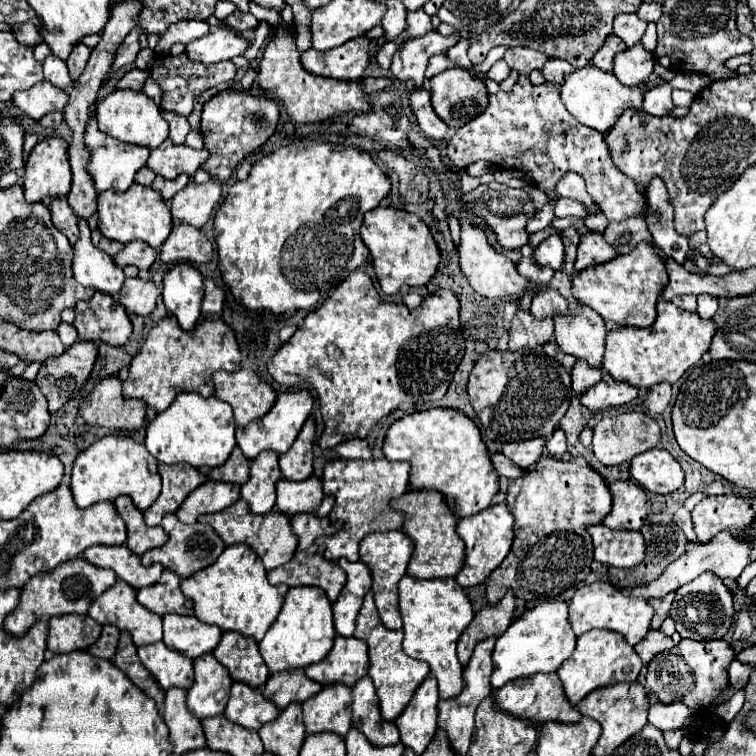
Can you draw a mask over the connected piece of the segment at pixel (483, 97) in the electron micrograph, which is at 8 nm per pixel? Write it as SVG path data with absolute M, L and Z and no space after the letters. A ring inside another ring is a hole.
M450 68L430 78L434 112L450 126L462 128L488 108L486 84L464 68Z

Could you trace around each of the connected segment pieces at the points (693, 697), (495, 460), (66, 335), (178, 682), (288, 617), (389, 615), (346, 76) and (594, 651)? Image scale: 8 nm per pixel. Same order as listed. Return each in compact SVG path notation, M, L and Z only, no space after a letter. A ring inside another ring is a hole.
M682 640L672 650L654 656L654 660L648 664L646 686L650 692L656 694L656 698L662 704L682 702L692 712L708 710L712 702L722 694L720 690L728 686L728 666L734 660L734 656L736 656L734 648L726 640L712 640L712 642Z
M492 454L492 464L494 464L494 468L496 468L496 472L498 472L500 476L506 476L506 478L510 478L510 480L520 478L520 476L526 472L526 470L518 468L510 458L506 458L506 456L502 456L502 454Z
M60 322L60 326L58 326L56 332L58 332L58 336L60 336L60 340L62 340L62 344L64 344L66 348L78 340L78 332L76 332L76 328L74 328L72 324Z
M164 642L140 646L138 656L164 690L168 690L172 686L178 686L184 690L190 688L190 684L194 680L190 658L166 648Z
M294 586L288 590L278 618L258 644L270 672L282 672L306 668L308 664L322 660L330 652L334 638L336 630L332 622L332 604L326 598L326 592L316 586Z
M388 530L388 532L370 532L362 544L360 544L360 560L370 566L372 572L372 592L376 600L376 608L380 612L382 624L390 630L400 630L402 628L402 616L398 608L398 582L406 574L406 566L410 562L414 544L404 536L402 530Z
M360 36L342 44L342 48L332 48L330 52L318 52L308 48L302 52L302 64L308 72L336 78L336 80L360 80L362 72L370 64L370 38Z
M594 630L586 632L576 640L576 648L572 656L558 668L558 678L562 680L562 688L570 704L578 704L584 696L588 696L596 688L612 686L618 682L636 682L638 674L642 670L642 660L638 660L638 654L622 636L610 630Z

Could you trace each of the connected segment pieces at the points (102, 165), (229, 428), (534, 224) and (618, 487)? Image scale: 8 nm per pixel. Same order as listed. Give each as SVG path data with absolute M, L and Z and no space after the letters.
M92 104L92 112L90 112L90 120L86 124L86 132L84 132L84 146L90 152L90 162L88 162L88 174L94 180L94 188L98 192L104 192L108 188L114 188L118 192L124 192L126 188L130 188L130 184L134 182L136 172L146 164L150 150L136 146L136 144L122 144L120 140L114 140L112 136L106 136L98 130L96 126L96 104Z
M182 392L174 398L174 402L154 416L154 420L146 428L146 448L148 452L164 464L178 464L186 462L194 468L210 466L216 468L218 464L226 462L232 448L236 446L234 438L234 416L230 404L218 400L216 396L202 398L196 392Z
M550 202L550 204L546 204L544 208L540 208L540 210L534 214L534 218L528 222L528 230L530 230L530 232L544 230L544 228L552 222L552 218L554 218L554 204Z
M612 482L612 510L602 524L614 530L640 530L646 520L646 492L634 482Z

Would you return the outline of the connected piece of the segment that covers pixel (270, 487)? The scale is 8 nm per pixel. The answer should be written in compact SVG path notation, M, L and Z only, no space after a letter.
M264 450L250 464L250 480L242 486L240 496L254 514L270 512L276 506L276 482L282 478L278 454Z

